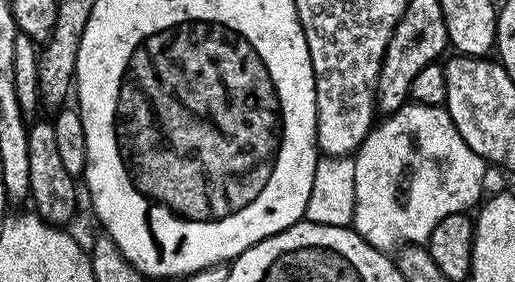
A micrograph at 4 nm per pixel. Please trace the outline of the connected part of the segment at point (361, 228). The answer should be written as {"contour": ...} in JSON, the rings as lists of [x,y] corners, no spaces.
{"contour":[[[404,105],[371,130],[354,155],[351,225],[379,250],[392,252],[405,244],[427,243],[438,220],[471,211],[471,206],[481,201],[484,159],[462,140],[458,128],[451,124],[428,126],[428,114],[429,107]]]}

